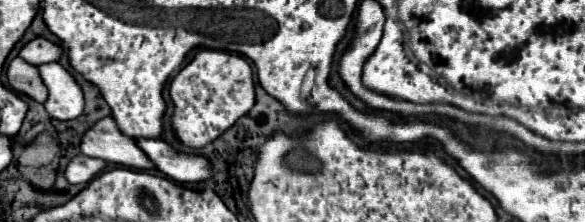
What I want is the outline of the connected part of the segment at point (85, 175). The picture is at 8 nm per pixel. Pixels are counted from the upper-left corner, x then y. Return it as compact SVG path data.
M74 156L66 170L64 170L64 178L70 184L88 184L98 172L104 170L104 162L98 158L88 158L88 156Z

